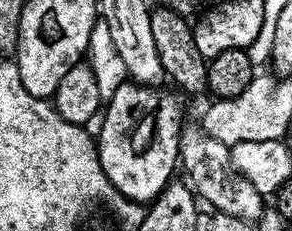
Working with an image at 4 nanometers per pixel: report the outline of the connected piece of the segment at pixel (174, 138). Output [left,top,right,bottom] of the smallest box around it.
[98,83,180,203]

